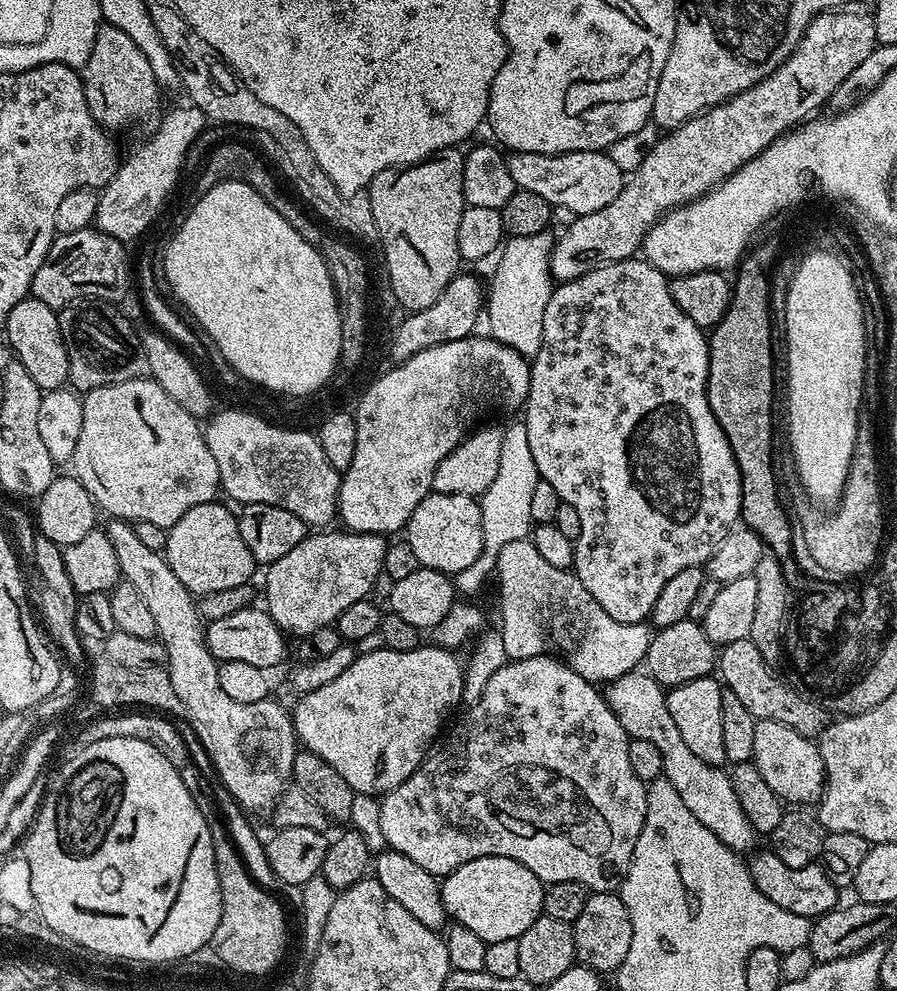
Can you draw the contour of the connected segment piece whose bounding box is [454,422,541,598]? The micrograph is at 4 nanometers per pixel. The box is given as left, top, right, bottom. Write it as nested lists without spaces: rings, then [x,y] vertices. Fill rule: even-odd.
[[[516,422],[516,424],[512,424],[509,428],[505,427],[503,429],[504,437],[502,438],[502,454],[499,456],[498,461],[498,474],[494,477],[494,482],[490,482],[490,486],[484,492],[484,495],[479,497],[480,501],[480,509],[482,510],[482,554],[478,554],[478,558],[474,561],[470,566],[466,566],[466,570],[462,570],[461,572],[455,573],[454,576],[454,585],[455,591],[457,593],[462,594],[465,592],[465,597],[472,598],[472,595],[475,594],[476,591],[479,590],[480,587],[483,586],[484,583],[489,583],[490,577],[495,573],[496,563],[498,562],[498,554],[502,554],[502,546],[507,546],[509,542],[518,542],[519,540],[527,540],[529,539],[530,533],[534,527],[534,523],[530,516],[530,501],[533,497],[534,486],[538,481],[540,481],[540,475],[538,474],[538,466],[534,466],[534,454],[530,454],[530,442],[528,441],[528,437],[526,435],[526,426],[523,422]]]

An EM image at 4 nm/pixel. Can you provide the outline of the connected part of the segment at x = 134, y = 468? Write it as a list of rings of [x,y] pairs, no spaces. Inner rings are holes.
[[[145,378],[92,388],[83,393],[82,399],[82,434],[78,434],[70,468],[101,513],[109,512],[109,517],[129,522],[154,522],[154,526],[169,529],[186,510],[217,499],[221,491],[218,462],[206,446],[197,417],[182,410],[155,380]]]

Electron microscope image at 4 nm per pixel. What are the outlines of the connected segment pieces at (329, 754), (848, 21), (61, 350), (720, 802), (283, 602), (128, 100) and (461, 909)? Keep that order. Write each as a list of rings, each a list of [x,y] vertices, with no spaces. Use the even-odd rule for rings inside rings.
[[[376,646],[365,656],[364,653],[357,655],[356,661],[343,674],[338,674],[334,682],[326,682],[326,686],[318,686],[318,690],[303,693],[291,709],[297,741],[307,751],[318,754],[318,758],[324,758],[330,766],[334,766],[334,770],[350,782],[353,792],[376,798],[402,786],[402,782],[418,770],[434,741],[441,735],[448,711],[461,703],[465,665],[451,647],[431,647],[390,650]]]
[[[829,10],[813,16],[790,58],[786,58],[786,62],[782,62],[782,66],[778,66],[778,70],[774,70],[772,76],[750,86],[750,90],[742,90],[742,94],[730,98],[725,104],[707,108],[705,112],[690,118],[685,124],[665,131],[657,139],[650,154],[642,158],[642,166],[638,166],[638,170],[634,170],[625,179],[624,188],[618,194],[618,198],[614,198],[614,202],[602,206],[602,210],[594,210],[594,214],[578,216],[574,225],[559,233],[561,236],[558,236],[553,243],[550,258],[553,281],[573,280],[603,264],[633,259],[641,251],[644,235],[667,212],[673,208],[682,208],[691,200],[705,196],[711,188],[722,183],[743,164],[762,154],[762,150],[766,150],[766,146],[770,146],[778,137],[797,127],[801,122],[807,121],[813,114],[819,113],[816,111],[829,103],[838,86],[841,86],[842,82],[877,48],[876,31],[871,15],[863,16],[860,12],[848,11]]]
[[[25,298],[18,302],[18,306],[14,306],[14,310],[10,310],[10,318],[2,332],[3,335],[8,335],[8,344],[12,347],[11,355],[20,360],[22,366],[26,366],[30,378],[38,382],[41,390],[52,392],[69,383],[66,342],[62,338],[57,309],[46,306],[46,302]]]
[[[637,670],[622,674],[622,678],[611,681],[606,688],[606,699],[610,710],[622,722],[626,734],[633,740],[654,742],[658,754],[662,754],[664,763],[663,779],[678,790],[682,803],[690,809],[690,814],[706,826],[730,851],[737,854],[748,854],[757,847],[758,834],[750,826],[742,806],[738,803],[738,794],[734,794],[732,777],[723,767],[702,762],[697,758],[682,738],[670,710],[666,706],[666,692],[660,683],[647,671]],[[608,688],[608,692],[607,692]],[[756,844],[756,845],[755,845]]]
[[[322,530],[305,536],[289,554],[278,558],[277,562],[270,564],[265,571],[266,610],[274,618],[275,624],[287,635],[292,636],[293,633],[296,638],[303,638],[324,625],[333,625],[343,610],[371,593],[376,576],[383,572],[388,542],[381,533],[328,531],[332,530]]]
[[[101,23],[94,38],[94,50],[82,69],[86,106],[90,114],[109,133],[124,132],[135,124],[151,129],[160,122],[162,89],[146,62],[146,54],[118,26]]]
[[[474,858],[458,870],[454,870],[446,877],[443,877],[440,893],[442,902],[449,917],[455,923],[466,926],[466,930],[474,930],[478,938],[482,938],[485,944],[502,942],[503,940],[519,940],[535,920],[542,915],[544,911],[544,885],[522,862],[514,862],[514,858]]]

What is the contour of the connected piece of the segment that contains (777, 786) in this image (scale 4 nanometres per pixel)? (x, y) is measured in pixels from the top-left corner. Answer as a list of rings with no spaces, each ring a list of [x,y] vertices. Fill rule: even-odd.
[[[757,720],[754,726],[754,754],[751,763],[755,764],[758,774],[762,774],[763,780],[770,785],[770,790],[778,794],[781,802],[788,806],[804,806],[819,801],[824,795],[824,763],[820,753],[819,743],[815,739],[798,734],[798,730],[790,730],[782,722],[773,720]]]

